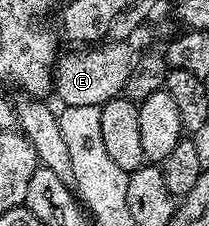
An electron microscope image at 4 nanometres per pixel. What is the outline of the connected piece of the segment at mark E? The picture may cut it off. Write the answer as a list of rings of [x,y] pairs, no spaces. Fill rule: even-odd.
[[[140,26],[127,40],[115,40],[101,46],[90,46],[85,50],[70,52],[57,57],[53,69],[53,95],[58,95],[65,107],[101,106],[116,96],[123,95],[132,70],[142,61],[146,48],[154,40],[150,26]]]

